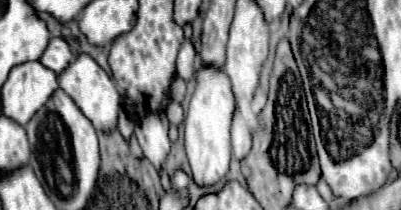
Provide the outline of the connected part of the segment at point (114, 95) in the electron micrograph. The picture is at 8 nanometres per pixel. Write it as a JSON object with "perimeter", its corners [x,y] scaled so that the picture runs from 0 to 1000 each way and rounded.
{"perimeter":[[[197,262],[187,290],[167,310],[167,329],[147,357],[147,414],[187,481],[187,500],[227,576],[237,624],[272,633],[292,605],[292,557],[302,538],[302,452],[282,376],[222,262]]]}

